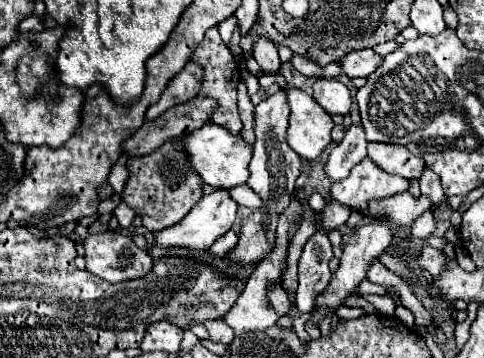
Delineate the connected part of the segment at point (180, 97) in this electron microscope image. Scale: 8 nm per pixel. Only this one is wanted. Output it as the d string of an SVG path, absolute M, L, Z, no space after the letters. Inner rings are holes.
M189 61L183 71L179 71L165 87L161 99L151 105L145 113L145 117L151 121L151 119L157 119L161 113L165 113L171 105L179 105L179 103L185 103L193 97L199 95L199 85L203 81L203 69L199 69L199 65L195 65L193 61Z

